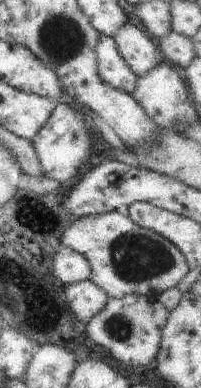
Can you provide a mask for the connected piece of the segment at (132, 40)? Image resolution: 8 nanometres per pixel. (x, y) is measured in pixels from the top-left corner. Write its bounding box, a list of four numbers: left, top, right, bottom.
[113,19,161,77]

